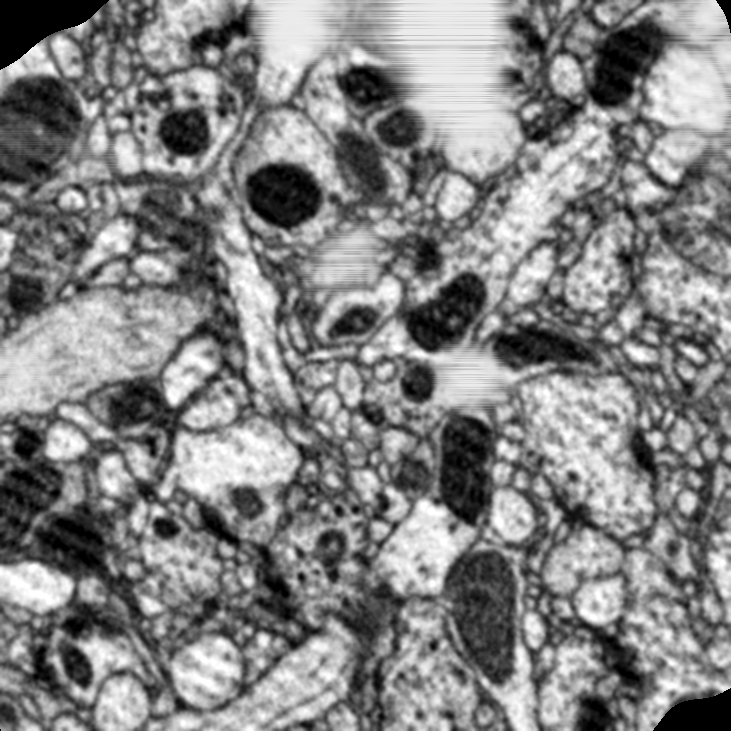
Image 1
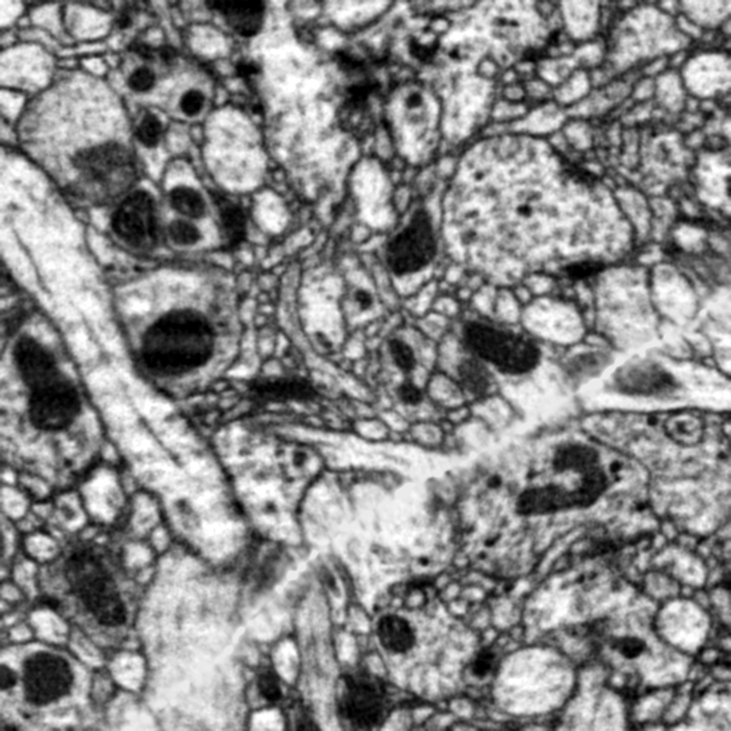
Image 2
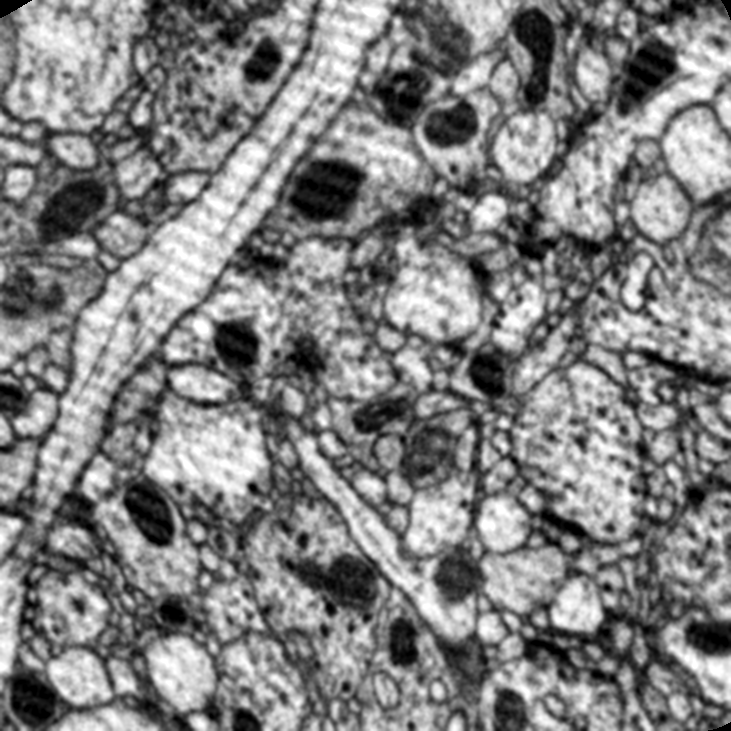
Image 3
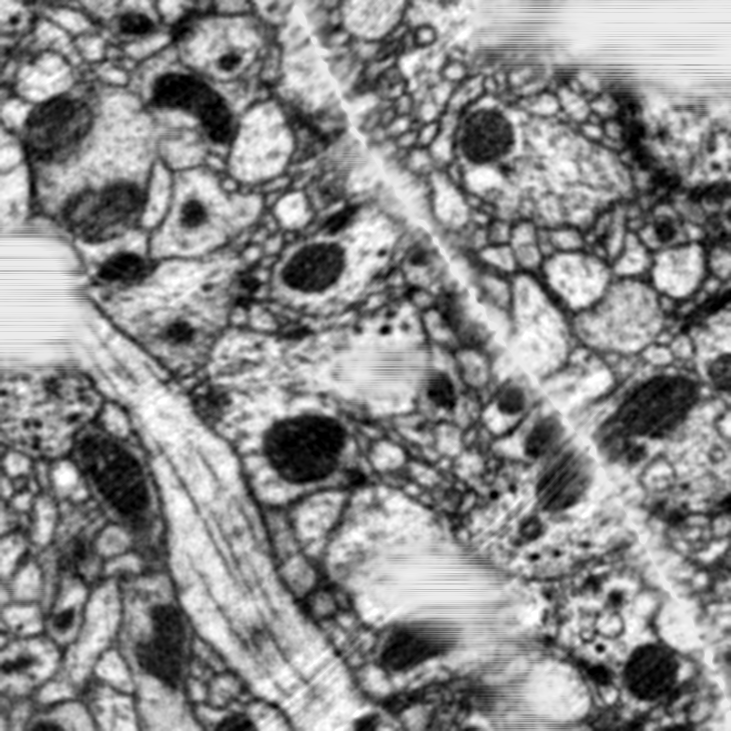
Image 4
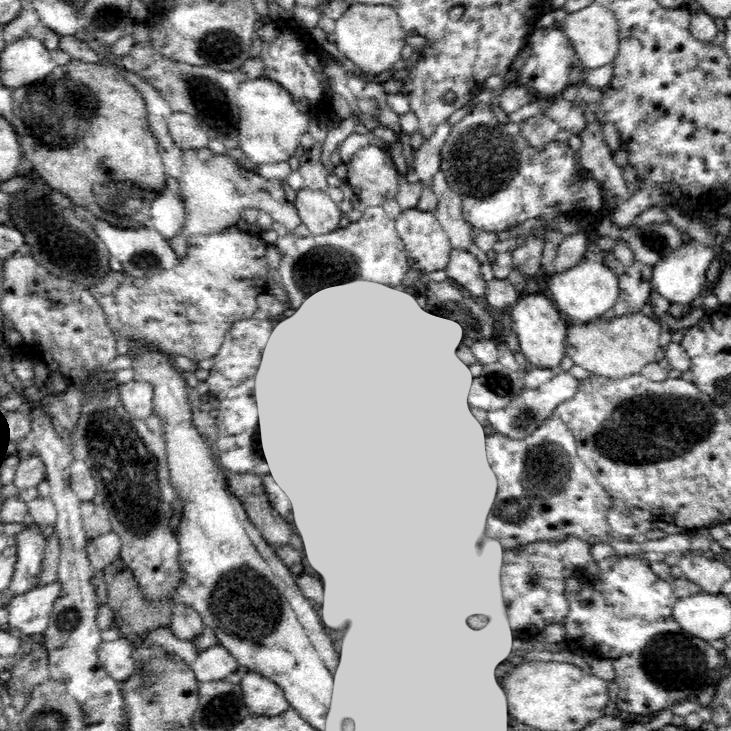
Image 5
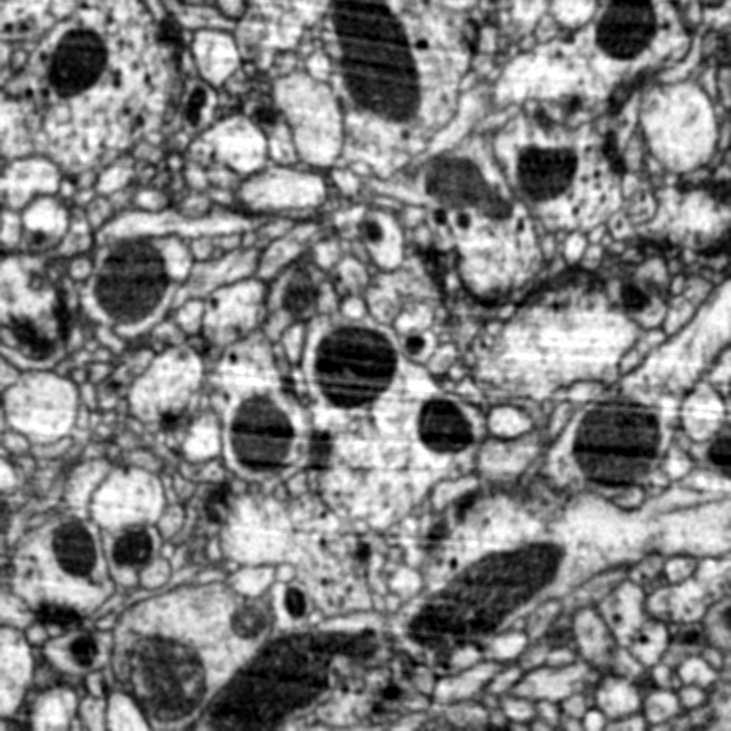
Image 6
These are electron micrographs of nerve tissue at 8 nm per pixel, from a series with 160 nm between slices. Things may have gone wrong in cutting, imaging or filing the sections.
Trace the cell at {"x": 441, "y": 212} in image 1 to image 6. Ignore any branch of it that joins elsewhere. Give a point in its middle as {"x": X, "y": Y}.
{"x": 203, "y": 441}

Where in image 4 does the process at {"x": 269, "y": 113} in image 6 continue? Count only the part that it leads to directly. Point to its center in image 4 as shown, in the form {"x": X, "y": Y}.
{"x": 637, "y": 260}

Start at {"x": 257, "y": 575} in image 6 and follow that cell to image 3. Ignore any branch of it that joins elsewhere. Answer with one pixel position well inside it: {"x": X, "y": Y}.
{"x": 478, "y": 73}

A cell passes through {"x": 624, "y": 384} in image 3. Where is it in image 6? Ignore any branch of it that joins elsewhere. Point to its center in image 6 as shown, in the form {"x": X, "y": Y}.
{"x": 205, "y": 275}

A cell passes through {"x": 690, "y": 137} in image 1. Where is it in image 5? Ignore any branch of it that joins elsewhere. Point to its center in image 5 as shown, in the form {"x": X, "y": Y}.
{"x": 372, "y": 36}

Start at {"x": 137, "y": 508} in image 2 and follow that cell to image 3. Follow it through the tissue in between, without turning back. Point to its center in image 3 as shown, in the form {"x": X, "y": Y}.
{"x": 122, "y": 235}

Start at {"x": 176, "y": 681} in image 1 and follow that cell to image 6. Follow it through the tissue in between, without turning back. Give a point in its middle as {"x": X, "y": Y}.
{"x": 679, "y": 121}

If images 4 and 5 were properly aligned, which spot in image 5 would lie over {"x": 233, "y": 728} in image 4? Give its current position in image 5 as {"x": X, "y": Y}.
{"x": 230, "y": 698}

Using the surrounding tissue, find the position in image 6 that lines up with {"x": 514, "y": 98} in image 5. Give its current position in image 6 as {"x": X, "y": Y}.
{"x": 78, "y": 258}

